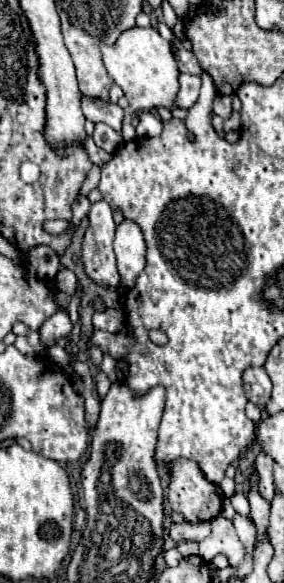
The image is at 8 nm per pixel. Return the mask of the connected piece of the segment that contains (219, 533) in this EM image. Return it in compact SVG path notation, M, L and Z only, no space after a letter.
M219 515L212 519L212 533L200 541L200 555L226 555L230 567L240 567L246 555L242 541L238 539L233 523Z

